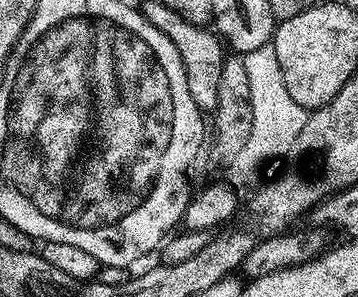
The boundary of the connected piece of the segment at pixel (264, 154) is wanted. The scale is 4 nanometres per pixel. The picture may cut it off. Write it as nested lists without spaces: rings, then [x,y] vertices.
[[[269,43],[254,51],[243,54],[246,76],[250,78],[250,103],[254,107],[254,127],[250,131],[250,139],[246,139],[238,159],[234,159],[231,168],[248,177],[252,169],[272,161],[275,157],[287,158],[290,147],[298,139],[302,127],[308,121],[309,110],[303,109],[286,91],[286,79],[282,79],[282,71],[278,67],[278,55]]]

